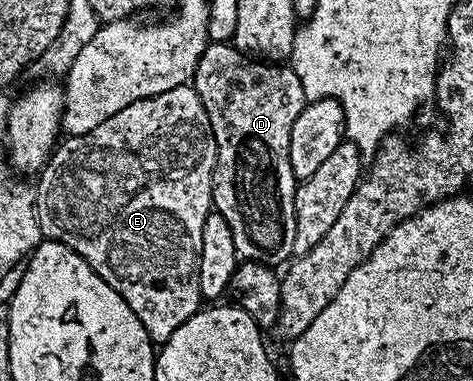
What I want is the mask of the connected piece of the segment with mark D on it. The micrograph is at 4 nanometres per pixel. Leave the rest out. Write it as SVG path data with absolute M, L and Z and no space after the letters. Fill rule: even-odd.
M210 42L204 48L194 69L192 85L208 112L210 127L216 140L218 159L214 165L212 206L232 228L232 240L242 262L264 262L271 268L281 267L292 258L292 240L296 237L294 191L296 179L292 172L290 141L292 124L307 103L300 76L286 64L267 64L241 54L233 44Z

